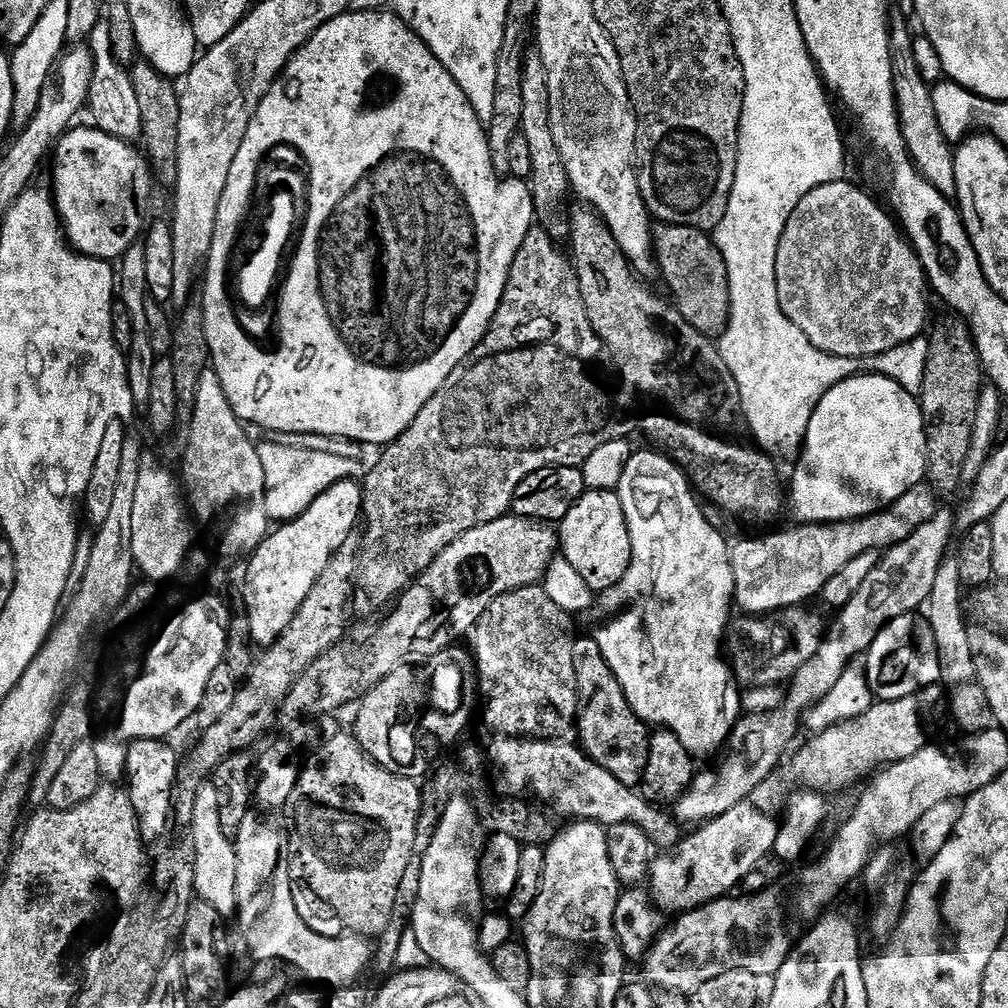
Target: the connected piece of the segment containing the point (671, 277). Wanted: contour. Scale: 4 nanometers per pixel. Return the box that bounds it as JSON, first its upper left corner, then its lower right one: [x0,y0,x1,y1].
[654,224,730,338]

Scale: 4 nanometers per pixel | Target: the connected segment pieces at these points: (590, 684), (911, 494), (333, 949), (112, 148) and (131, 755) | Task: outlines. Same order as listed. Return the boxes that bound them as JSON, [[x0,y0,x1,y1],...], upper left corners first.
[[574,638,649,789],[731,483,938,614],[248,879,374,990],[54,126,152,262],[126,740,182,838]]

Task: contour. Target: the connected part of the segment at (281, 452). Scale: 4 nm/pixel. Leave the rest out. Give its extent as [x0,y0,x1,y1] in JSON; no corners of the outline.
[259,442,365,522]

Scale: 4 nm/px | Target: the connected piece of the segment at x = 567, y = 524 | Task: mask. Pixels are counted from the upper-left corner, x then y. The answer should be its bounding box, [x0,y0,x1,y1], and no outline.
[558,491,632,594]

